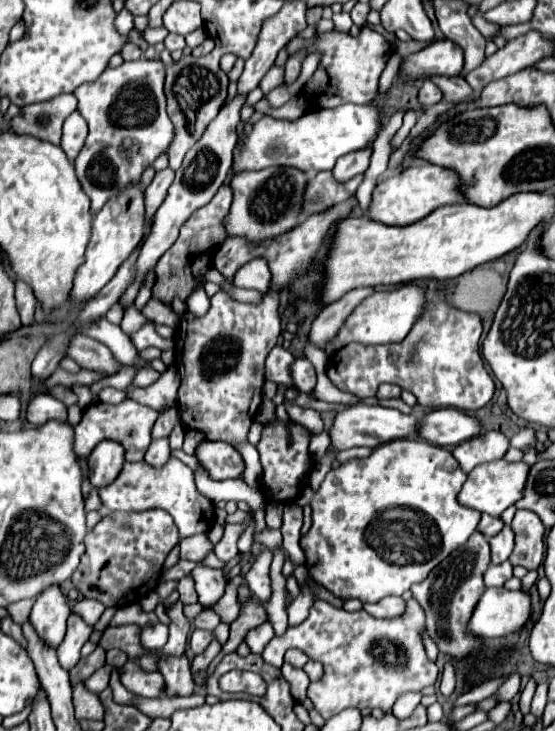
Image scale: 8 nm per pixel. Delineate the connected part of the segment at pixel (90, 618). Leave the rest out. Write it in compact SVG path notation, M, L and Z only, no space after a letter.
M83 598L83 600L75 602L75 606L73 606L73 614L81 616L89 626L95 626L95 622L101 618L103 610L105 610L105 606L91 598Z

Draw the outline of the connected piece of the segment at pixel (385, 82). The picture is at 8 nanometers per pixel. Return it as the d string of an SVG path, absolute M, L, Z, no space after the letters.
M397 52L389 56L387 66L380 76L378 94L387 92L392 86L393 81L398 73L401 61L402 57Z

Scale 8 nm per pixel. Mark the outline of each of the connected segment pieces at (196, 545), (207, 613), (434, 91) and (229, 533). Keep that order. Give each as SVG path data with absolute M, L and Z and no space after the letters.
M201 534L201 536L181 538L179 548L181 548L179 558L189 558L191 562L201 562L213 550L213 544L209 542L209 538L205 534Z
M203 610L203 612L199 612L199 614L195 616L195 620L193 620L195 628L201 628L201 630L215 630L215 626L217 626L219 622L221 622L221 620L219 620L219 616L217 616L213 610Z
M425 80L425 82L421 84L421 88L419 88L419 102L421 102L423 106L437 104L441 98L443 98L443 94L441 94L441 90L439 90L433 82Z
M227 526L225 528L225 534L223 534L221 542L215 546L215 554L221 562L229 562L239 554L237 540L239 540L241 532L243 532L243 526Z

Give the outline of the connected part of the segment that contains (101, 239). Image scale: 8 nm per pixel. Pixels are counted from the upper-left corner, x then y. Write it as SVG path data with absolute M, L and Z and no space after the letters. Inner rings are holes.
M135 184L135 186L127 188L125 192L121 192L117 198L111 198L101 208L101 212L95 216L91 240L89 240L87 250L85 250L85 262L77 270L75 286L73 286L71 296L69 296L69 302L75 308L81 308L93 296L97 296L97 292L115 276L115 272L123 264L123 260L127 260L127 256L143 240L143 226L145 226L143 214L145 214L143 190L139 188L139 184Z

